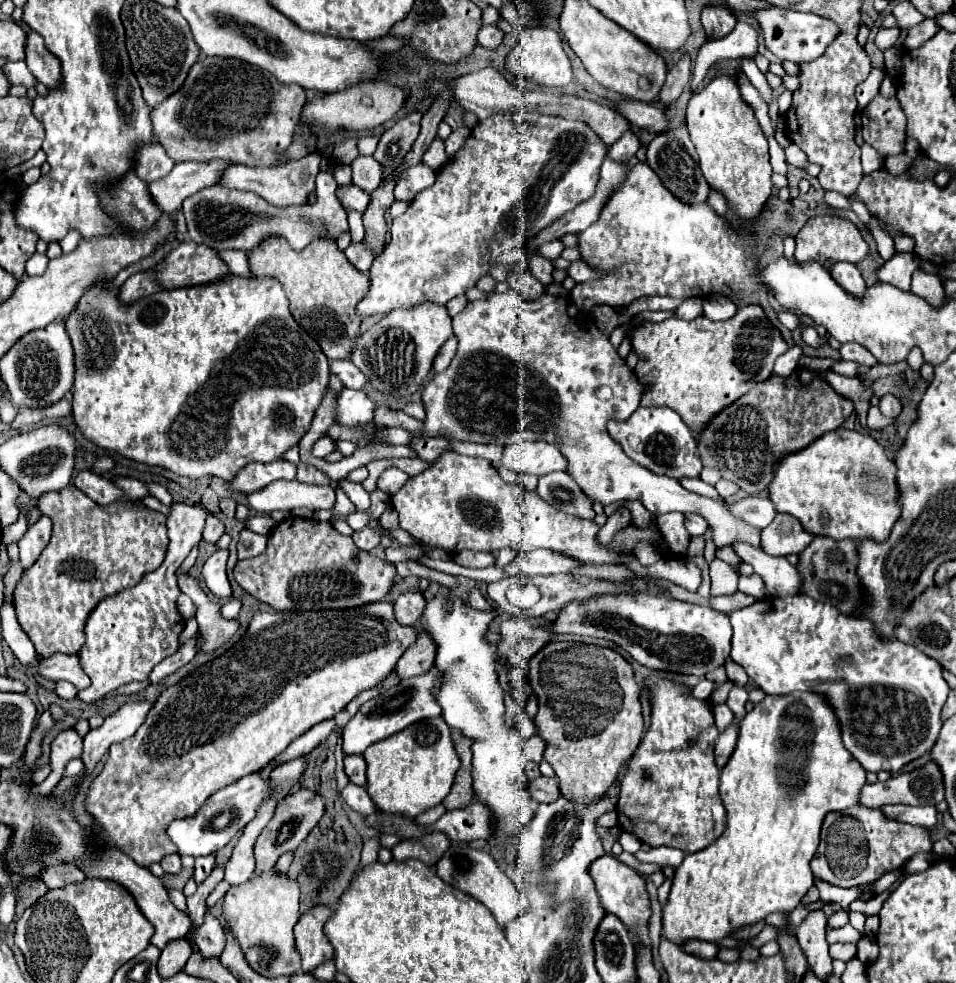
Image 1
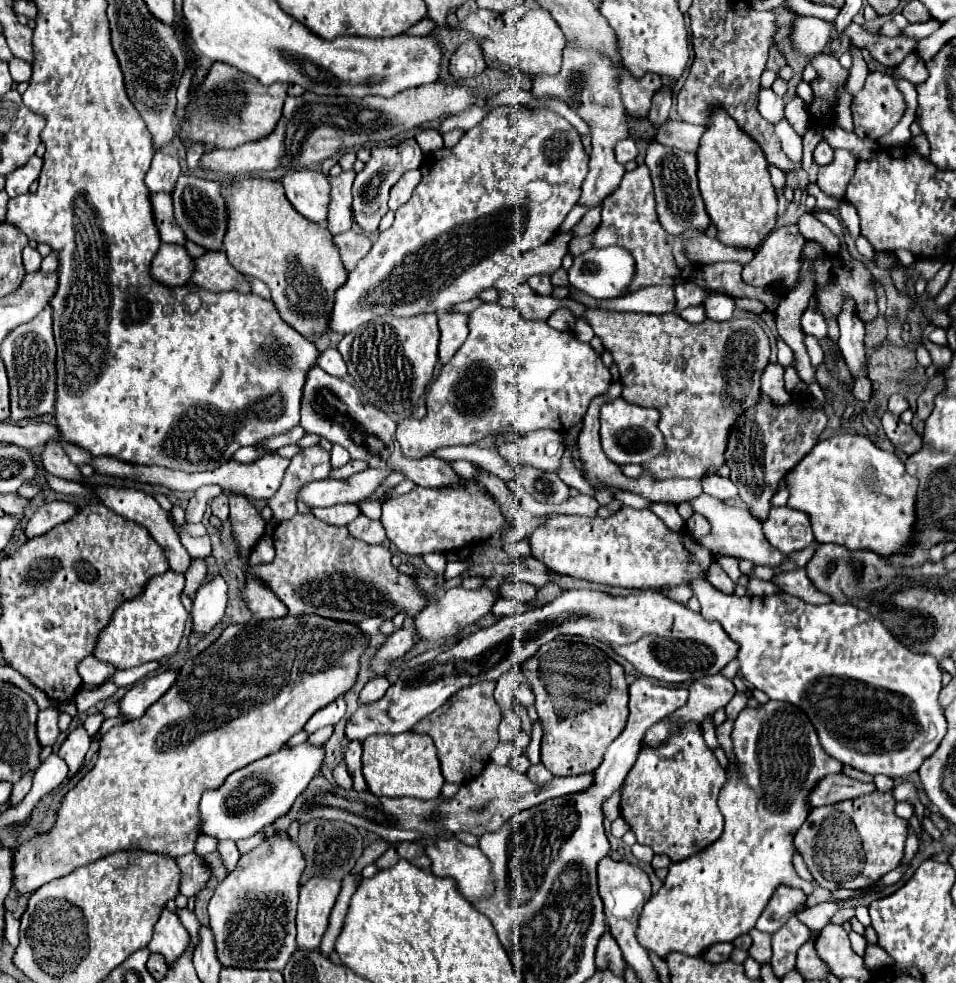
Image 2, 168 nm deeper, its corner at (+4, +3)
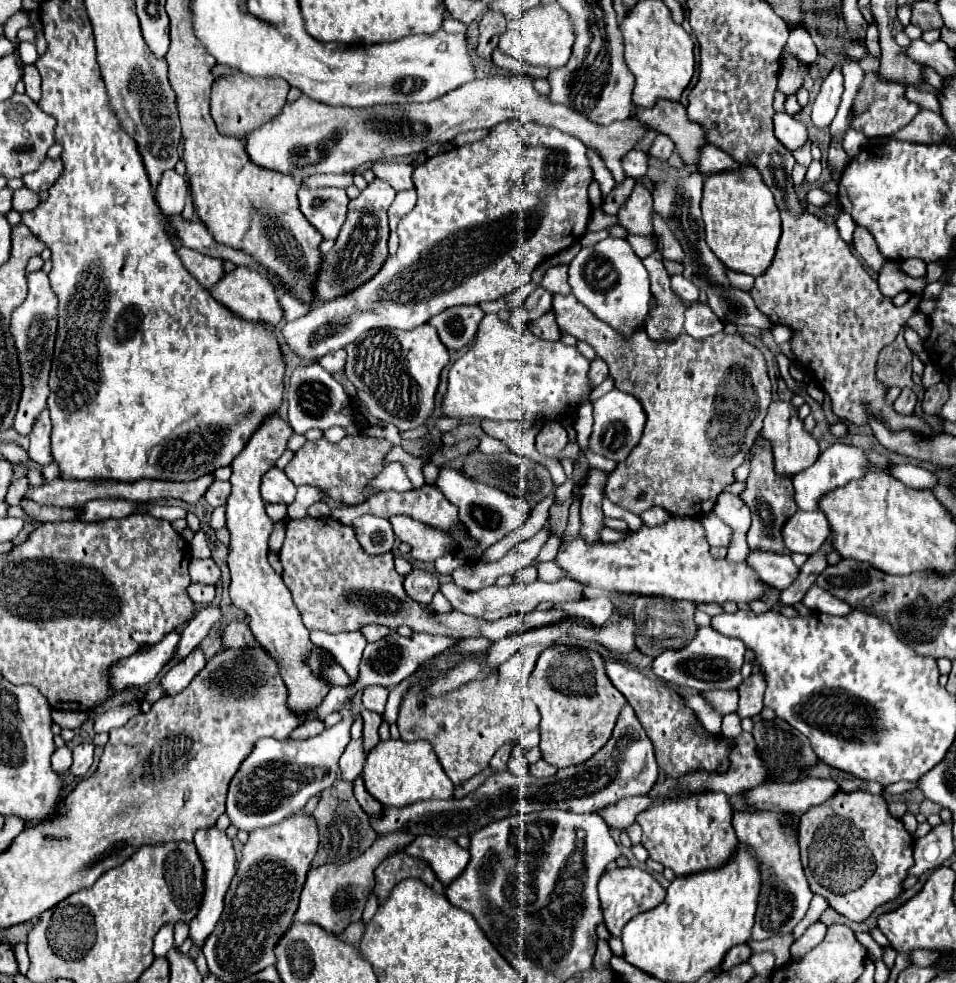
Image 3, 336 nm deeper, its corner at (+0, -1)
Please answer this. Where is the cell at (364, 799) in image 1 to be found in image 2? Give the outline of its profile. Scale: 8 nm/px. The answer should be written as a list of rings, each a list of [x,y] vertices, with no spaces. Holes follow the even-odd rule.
[[[344,761],[338,763],[338,765],[332,769],[332,775],[334,775],[334,781],[336,781],[340,787],[344,787],[344,789],[352,789],[352,777],[350,777],[350,773],[348,773]]]

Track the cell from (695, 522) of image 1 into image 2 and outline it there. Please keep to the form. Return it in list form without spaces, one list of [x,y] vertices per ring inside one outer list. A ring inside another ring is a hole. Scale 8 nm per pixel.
[[[694,513],[690,519],[688,519],[688,523],[686,523],[686,527],[688,527],[688,531],[696,537],[696,539],[702,539],[702,537],[706,537],[708,533],[710,533],[710,521],[704,517],[704,515],[700,515],[700,513]]]

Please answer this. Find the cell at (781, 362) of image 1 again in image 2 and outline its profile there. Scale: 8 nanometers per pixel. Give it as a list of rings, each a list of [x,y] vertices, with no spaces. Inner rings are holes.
[[[770,363],[762,375],[762,393],[768,395],[772,405],[788,405],[792,399],[784,389],[782,375],[784,375],[784,367],[778,363]]]

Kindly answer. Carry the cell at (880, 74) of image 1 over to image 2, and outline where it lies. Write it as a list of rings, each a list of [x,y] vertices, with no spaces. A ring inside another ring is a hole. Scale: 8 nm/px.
[[[852,49],[852,59],[854,59],[854,65],[852,65],[852,69],[850,69],[850,77],[848,77],[846,87],[848,87],[848,91],[850,91],[852,95],[856,95],[856,93],[862,89],[864,81],[866,81],[868,67],[866,67],[866,61],[862,59],[862,53],[860,53],[858,49]]]

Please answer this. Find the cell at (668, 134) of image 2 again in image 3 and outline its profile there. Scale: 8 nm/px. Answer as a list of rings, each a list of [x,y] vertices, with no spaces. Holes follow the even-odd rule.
[[[704,141],[704,145],[700,145],[698,155],[696,155],[696,167],[700,173],[708,175],[708,173],[716,173],[716,171],[726,171],[726,169],[736,169],[736,161],[732,157],[728,157],[728,153],[724,153],[720,147]]]

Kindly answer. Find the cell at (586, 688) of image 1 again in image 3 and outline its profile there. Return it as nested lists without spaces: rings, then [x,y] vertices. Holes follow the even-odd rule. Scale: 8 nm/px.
[[[560,645],[548,647],[540,653],[536,667],[530,675],[530,699],[540,709],[542,721],[540,721],[540,751],[544,761],[556,767],[570,767],[580,765],[588,761],[588,757],[594,757],[606,743],[608,737],[612,737],[612,729],[616,727],[616,717],[620,715],[620,709],[628,703],[624,695],[608,681],[608,675],[604,673],[604,657],[598,651],[592,651],[592,681],[596,681],[596,687],[592,693],[560,693],[560,689],[552,689],[548,685],[548,665],[552,665],[552,657],[560,653]]]

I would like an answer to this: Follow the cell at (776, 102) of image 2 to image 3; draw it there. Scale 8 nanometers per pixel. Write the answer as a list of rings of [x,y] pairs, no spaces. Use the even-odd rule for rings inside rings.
[[[786,111],[776,113],[774,115],[774,135],[780,139],[780,143],[784,143],[790,151],[802,147],[808,139],[806,127],[796,121],[792,115],[788,115]]]

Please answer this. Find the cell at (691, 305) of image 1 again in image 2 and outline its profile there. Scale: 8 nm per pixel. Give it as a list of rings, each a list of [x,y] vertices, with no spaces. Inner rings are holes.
[[[698,305],[698,307],[686,307],[684,311],[680,311],[680,317],[686,319],[688,323],[700,323],[700,321],[706,319],[706,311],[704,311],[702,305]]]

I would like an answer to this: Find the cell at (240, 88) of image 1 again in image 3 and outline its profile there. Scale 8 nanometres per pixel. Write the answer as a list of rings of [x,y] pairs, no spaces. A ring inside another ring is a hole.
[[[244,73],[222,75],[212,85],[212,119],[216,121],[220,133],[244,139],[248,133],[252,133],[280,113],[286,103],[288,91],[290,85],[284,79],[254,79]]]

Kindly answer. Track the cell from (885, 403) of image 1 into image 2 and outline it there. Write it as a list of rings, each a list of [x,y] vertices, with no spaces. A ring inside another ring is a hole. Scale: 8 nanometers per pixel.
[[[900,393],[890,395],[890,399],[888,399],[888,411],[890,411],[890,413],[900,415],[900,413],[904,413],[908,407],[910,407],[910,405],[908,405],[908,399],[906,399],[904,395],[900,395]]]

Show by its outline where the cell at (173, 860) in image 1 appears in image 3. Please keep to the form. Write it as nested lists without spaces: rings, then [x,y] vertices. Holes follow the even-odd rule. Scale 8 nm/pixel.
[[[216,827],[196,831],[194,845],[196,845],[196,849],[200,853],[200,861],[204,865],[204,897],[200,901],[200,909],[198,909],[196,917],[190,921],[190,937],[194,943],[202,945],[206,941],[206,937],[212,933],[212,929],[218,923],[220,913],[224,909],[224,895],[236,873],[236,855],[232,849],[232,841],[226,837],[226,833],[218,831]]]

